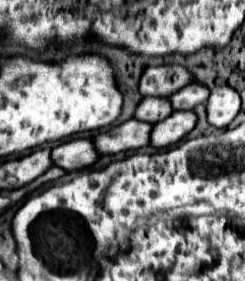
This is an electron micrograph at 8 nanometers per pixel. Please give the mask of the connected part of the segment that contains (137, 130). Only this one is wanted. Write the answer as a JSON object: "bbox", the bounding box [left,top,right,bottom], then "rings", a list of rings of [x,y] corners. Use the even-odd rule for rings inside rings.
{"bbox":[94,119,154,155],"rings":[[[130,119],[110,131],[98,133],[94,137],[94,145],[102,155],[116,155],[120,151],[140,149],[140,147],[150,145],[152,127],[154,127],[152,123]]]}

